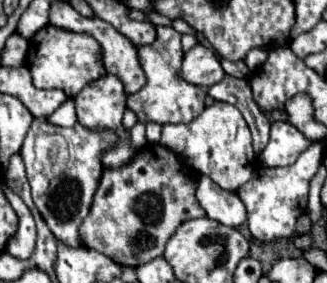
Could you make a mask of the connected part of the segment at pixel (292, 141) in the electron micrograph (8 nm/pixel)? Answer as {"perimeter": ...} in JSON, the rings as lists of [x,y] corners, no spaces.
{"perimeter":[[[274,121],[270,131],[270,143],[260,153],[258,161],[264,167],[286,167],[292,165],[302,149],[306,149],[310,141],[298,133],[290,123],[286,121]]]}

